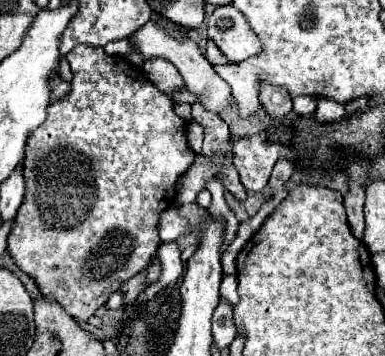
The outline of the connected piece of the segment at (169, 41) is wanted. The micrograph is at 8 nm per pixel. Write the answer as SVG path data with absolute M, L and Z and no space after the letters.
M149 20L149 22L143 24L139 30L133 32L133 42L135 42L135 48L137 48L137 52L141 54L141 58L145 58L145 60L149 60L149 58L165 58L165 60L169 60L171 64L175 64L177 70L181 72L185 84L187 84L187 90L189 90L189 92L195 92L197 96L203 96L203 98L201 98L201 104L203 104L207 110L213 110L213 112L219 114L223 108L227 108L227 106L231 104L231 102L229 102L231 90L229 90L227 82L221 80L221 78L215 74L213 66L209 64L209 60L203 56L203 52L199 50L199 46L197 46L191 38L187 38L187 36L185 36L185 38L175 38L175 36L169 34L169 30L167 30L165 26L161 26L161 24Z

